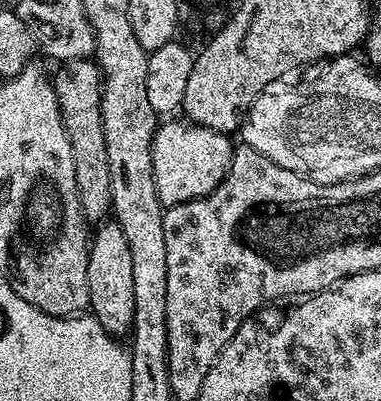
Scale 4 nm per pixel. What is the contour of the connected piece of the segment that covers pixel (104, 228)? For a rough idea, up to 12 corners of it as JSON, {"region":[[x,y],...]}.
{"region":[[114,219],[97,224],[86,267],[99,328],[127,334],[134,267]]}

